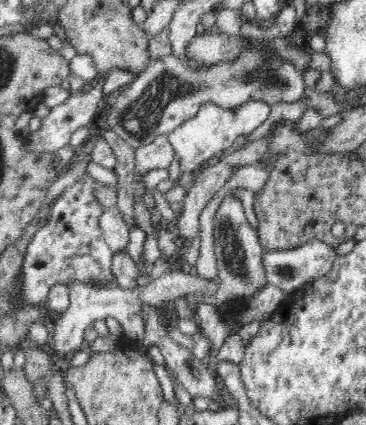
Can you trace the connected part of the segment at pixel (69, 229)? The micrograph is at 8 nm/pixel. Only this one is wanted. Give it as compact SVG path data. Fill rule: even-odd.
M88 173L83 174L73 186L69 186L50 207L49 218L47 222L34 234L31 242L26 248L20 272L20 281L16 286L18 293L16 298L20 306L32 306L44 302L48 298L48 292L55 283L85 283L89 286L98 286L98 281L103 281L101 286L117 286L116 277L112 271L113 251L107 248L106 241L102 236L101 227L99 227L99 218L103 214L103 207L97 201L96 191L100 184L94 180Z

